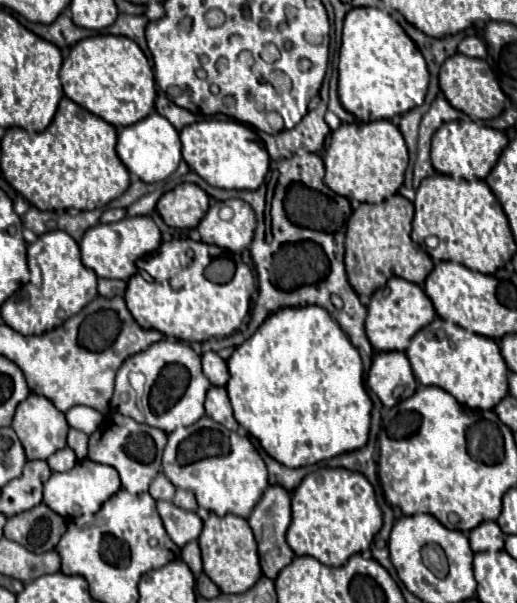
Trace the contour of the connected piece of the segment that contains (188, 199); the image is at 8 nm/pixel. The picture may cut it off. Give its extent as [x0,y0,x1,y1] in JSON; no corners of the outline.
[156,182,208,228]

